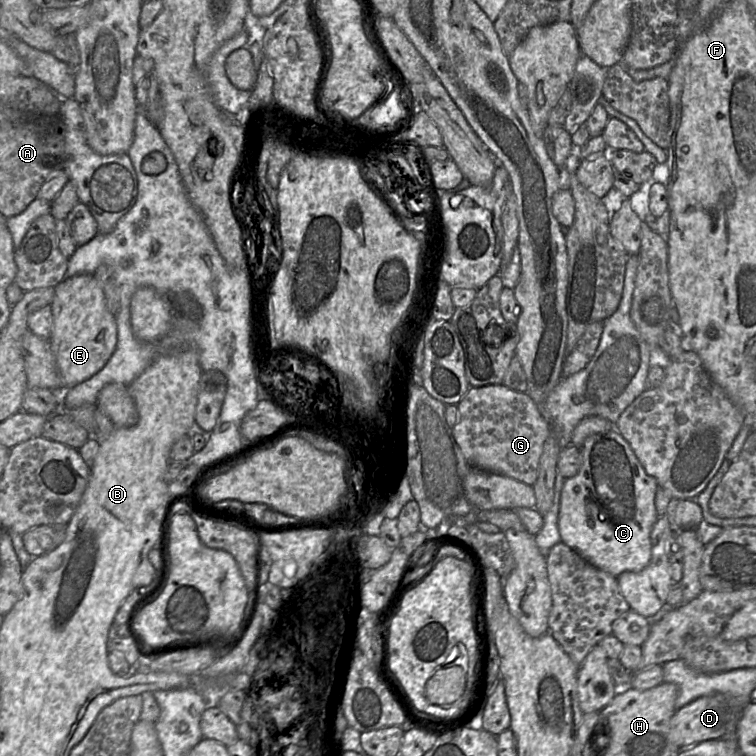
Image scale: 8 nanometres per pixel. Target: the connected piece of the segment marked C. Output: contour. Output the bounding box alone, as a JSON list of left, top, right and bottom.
[558,428,658,577]

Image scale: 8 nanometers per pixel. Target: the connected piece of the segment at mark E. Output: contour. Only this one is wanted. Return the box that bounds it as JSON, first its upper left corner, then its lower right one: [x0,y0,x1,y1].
[49,274,117,388]

